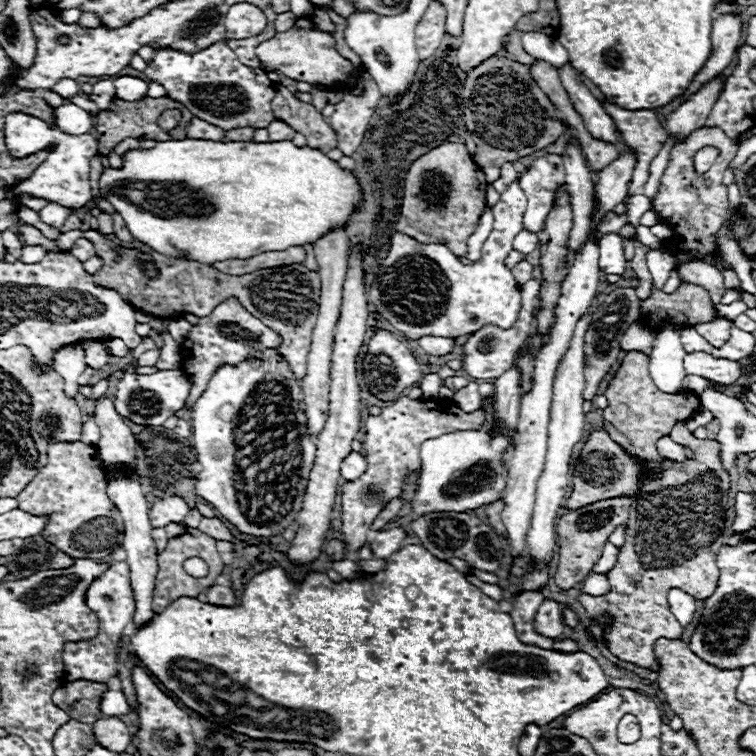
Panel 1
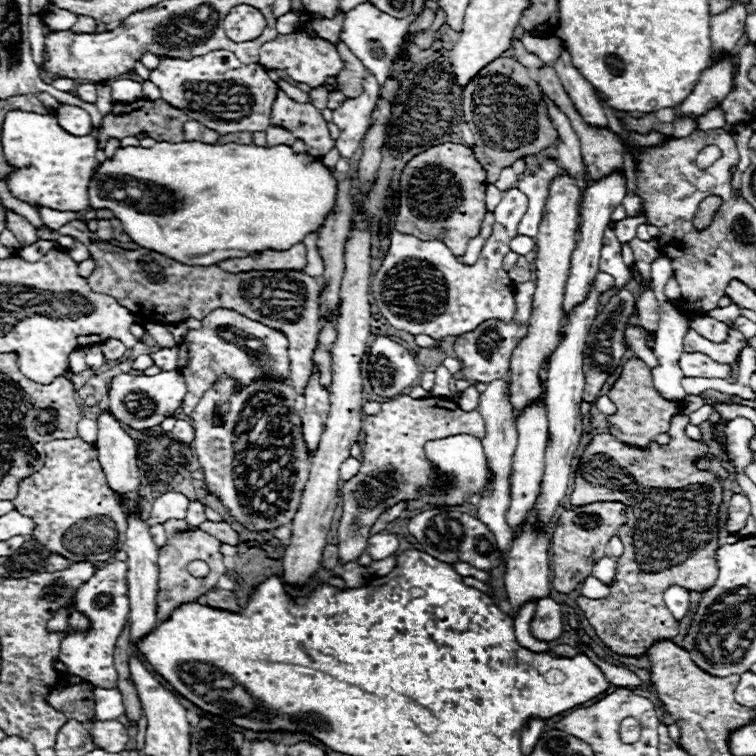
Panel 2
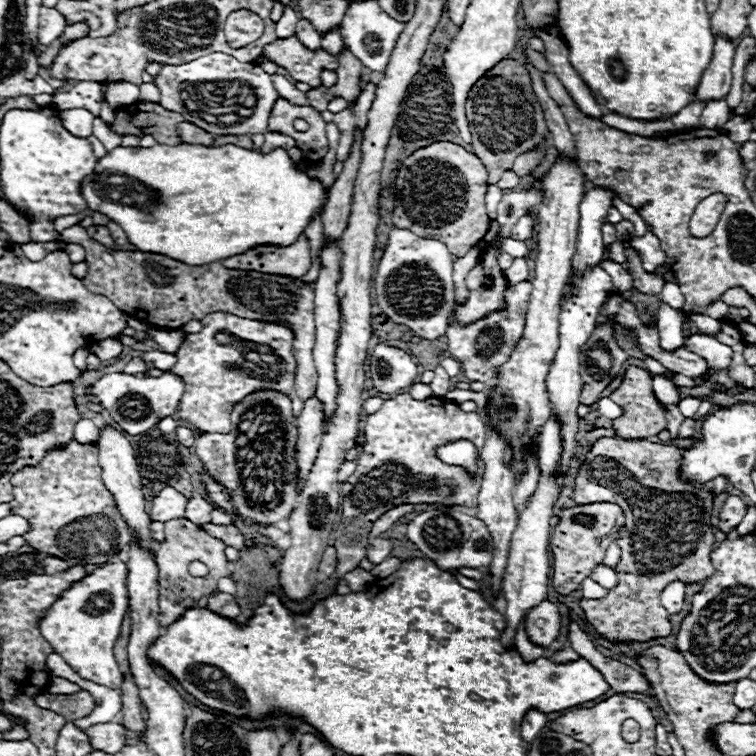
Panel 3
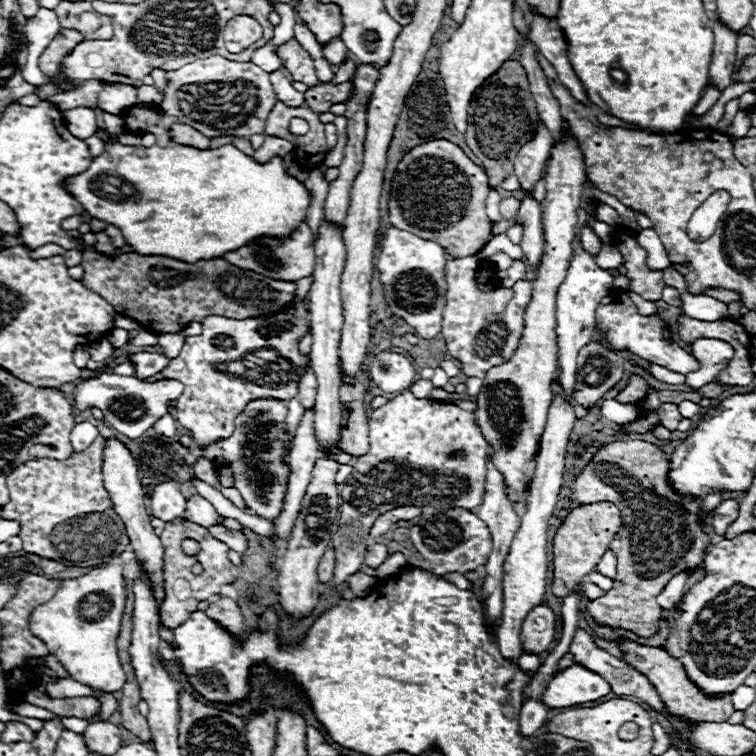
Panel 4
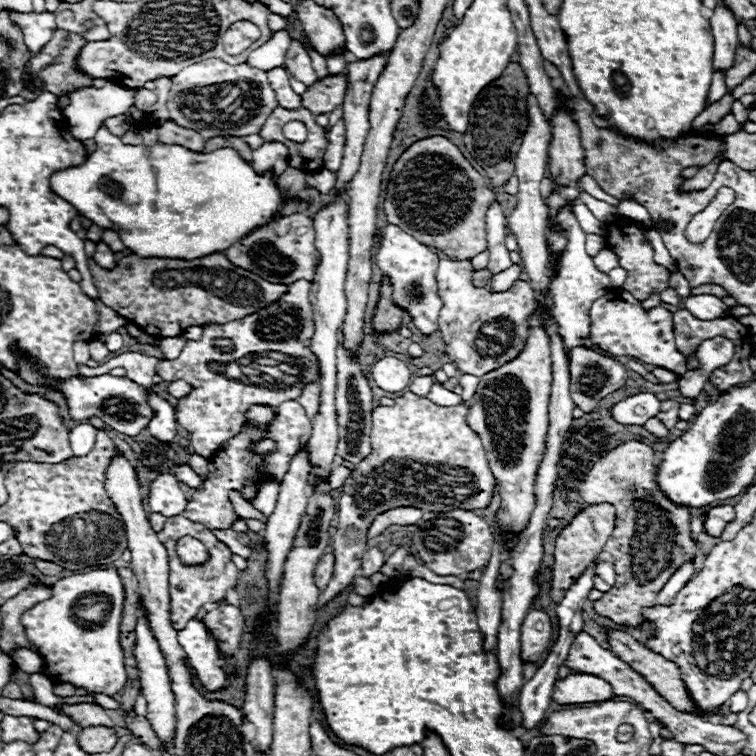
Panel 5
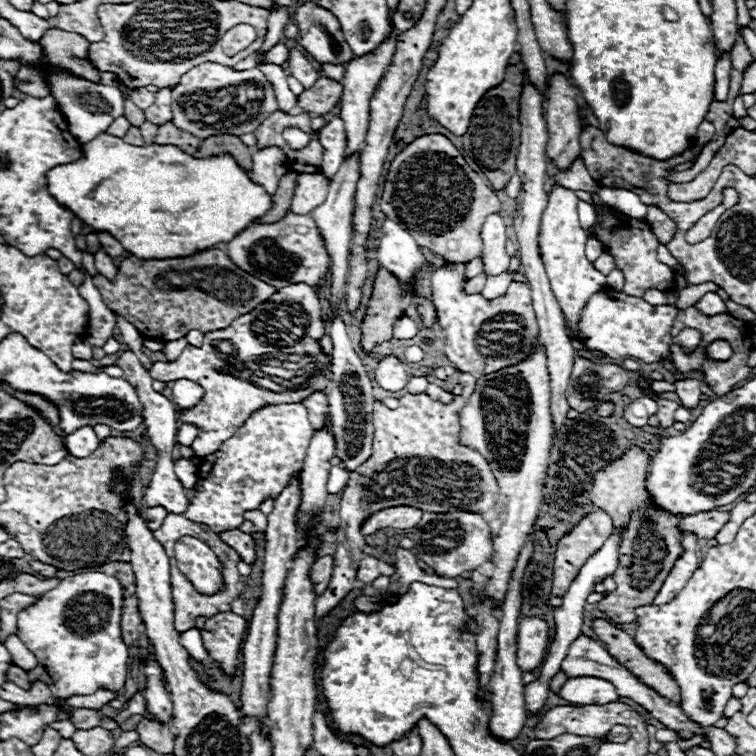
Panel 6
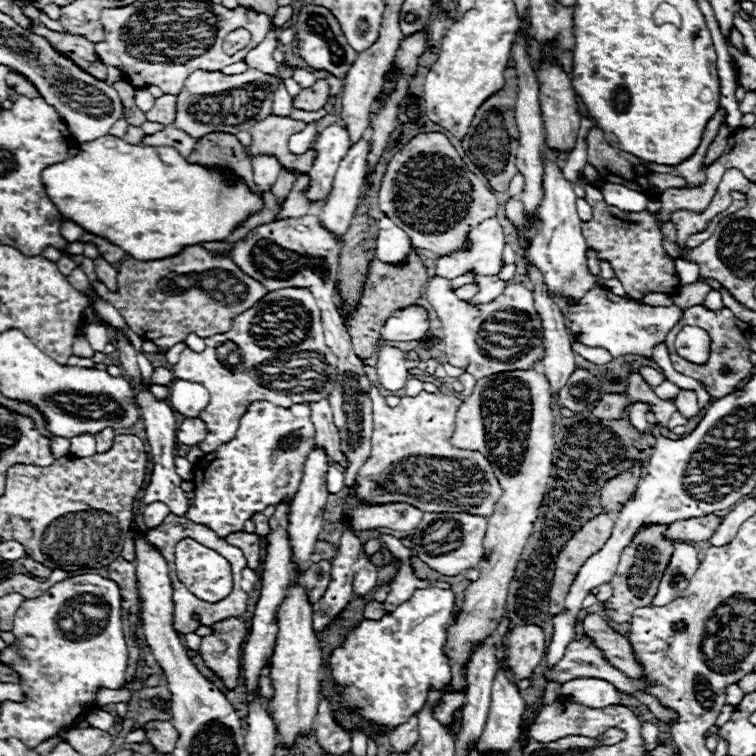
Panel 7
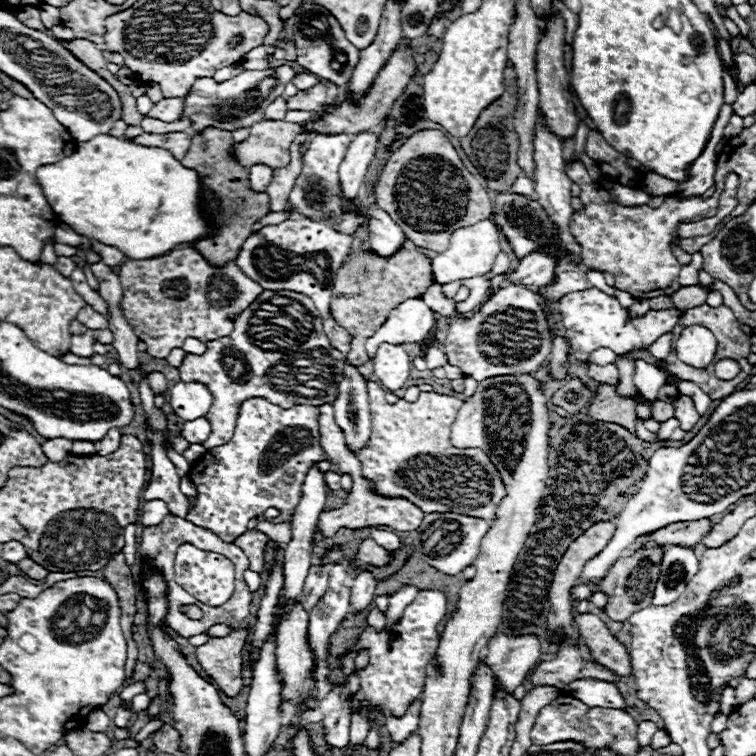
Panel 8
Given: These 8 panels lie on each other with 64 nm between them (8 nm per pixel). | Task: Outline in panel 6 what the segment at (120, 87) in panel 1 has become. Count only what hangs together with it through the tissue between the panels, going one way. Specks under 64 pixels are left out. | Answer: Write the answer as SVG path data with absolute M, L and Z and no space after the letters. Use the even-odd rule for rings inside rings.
M64 70L50 72L48 84L50 84L50 92L58 104L58 110L66 116L68 128L80 144L86 144L86 142L94 140L98 134L106 132L110 128L110 124L118 116L124 114L124 100L122 100L122 94L116 86L96 84L96 82L90 82L86 78L78 78L70 72L64 72Z

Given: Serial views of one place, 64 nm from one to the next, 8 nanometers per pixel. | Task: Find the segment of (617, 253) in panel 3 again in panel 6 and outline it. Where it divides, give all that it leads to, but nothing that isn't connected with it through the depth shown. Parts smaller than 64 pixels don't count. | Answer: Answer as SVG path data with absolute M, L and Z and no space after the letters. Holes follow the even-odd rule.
M605 252L602 253L593 264L594 267L605 276L615 268L614 258Z

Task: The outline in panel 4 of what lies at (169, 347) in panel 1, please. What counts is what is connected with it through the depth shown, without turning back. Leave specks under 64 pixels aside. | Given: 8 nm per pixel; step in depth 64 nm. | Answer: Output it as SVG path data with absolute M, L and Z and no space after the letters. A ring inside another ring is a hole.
M138 352L138 354L130 354L128 362L132 362L136 366L136 378L146 380L150 376L154 376L156 372L160 372L164 368L166 362L170 362L164 354L150 354L150 352Z

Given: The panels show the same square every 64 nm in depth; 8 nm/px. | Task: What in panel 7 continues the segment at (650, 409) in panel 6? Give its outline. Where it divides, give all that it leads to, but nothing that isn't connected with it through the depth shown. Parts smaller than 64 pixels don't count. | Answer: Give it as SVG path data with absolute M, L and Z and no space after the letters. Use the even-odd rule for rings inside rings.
M634 404L630 408L630 422L641 433L647 433L649 430L649 423L644 418L644 412L648 412L646 404Z

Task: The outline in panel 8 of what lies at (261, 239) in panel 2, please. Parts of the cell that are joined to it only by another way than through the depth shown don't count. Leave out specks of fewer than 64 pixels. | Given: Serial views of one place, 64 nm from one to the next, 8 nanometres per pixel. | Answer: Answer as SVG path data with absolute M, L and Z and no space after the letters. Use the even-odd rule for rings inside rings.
M100 134L88 142L80 142L76 146L76 152L66 156L66 160L40 166L36 170L36 180L46 194L50 208L58 214L60 222L74 228L74 232L78 232L80 236L102 240L102 244L120 248L128 258L142 260L146 256L160 256L162 252L170 252L170 248L176 248L178 244L188 244L190 240L198 240L202 236L208 236L210 232L200 212L198 174L190 168L184 168L164 148L140 146Z

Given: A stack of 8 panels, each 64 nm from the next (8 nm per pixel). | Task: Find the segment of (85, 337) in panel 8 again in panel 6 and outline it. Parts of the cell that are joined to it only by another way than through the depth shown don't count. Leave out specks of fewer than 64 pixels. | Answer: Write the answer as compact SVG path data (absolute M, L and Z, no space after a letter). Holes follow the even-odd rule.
M80 338L72 346L72 354L74 354L74 358L80 358L80 360L92 360L92 346Z

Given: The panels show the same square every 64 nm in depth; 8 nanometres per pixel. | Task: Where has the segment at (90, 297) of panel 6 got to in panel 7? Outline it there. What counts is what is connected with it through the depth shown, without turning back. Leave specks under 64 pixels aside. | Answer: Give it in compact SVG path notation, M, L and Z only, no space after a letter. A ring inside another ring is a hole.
M88 324L84 336L90 340L90 344L92 344L92 348L94 348L96 352L104 352L104 346L110 342L108 332L110 332L110 330L104 328L104 326L100 326L100 324Z

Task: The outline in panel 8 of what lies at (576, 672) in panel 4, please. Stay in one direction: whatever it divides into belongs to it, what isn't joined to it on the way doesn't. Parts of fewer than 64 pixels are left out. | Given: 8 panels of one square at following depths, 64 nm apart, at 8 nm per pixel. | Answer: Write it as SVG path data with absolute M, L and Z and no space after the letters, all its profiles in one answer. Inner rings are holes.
M574 680L566 688L574 698L582 700L586 706L594 708L626 708L626 702L614 682L604 680Z

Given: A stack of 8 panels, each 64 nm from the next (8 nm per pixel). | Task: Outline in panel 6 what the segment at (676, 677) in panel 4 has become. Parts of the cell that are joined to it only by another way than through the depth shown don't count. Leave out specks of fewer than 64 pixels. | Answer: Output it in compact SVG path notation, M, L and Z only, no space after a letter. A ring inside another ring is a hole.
M594 618L592 630L598 636L598 642L606 646L606 650L614 660L618 660L624 668L628 668L634 676L638 676L642 684L654 688L660 696L678 704L680 696L678 696L678 686L674 684L674 678L666 672L666 668L646 658L644 652L640 652L640 648L634 644L632 636L624 634L622 630L614 628L610 622L602 618Z

